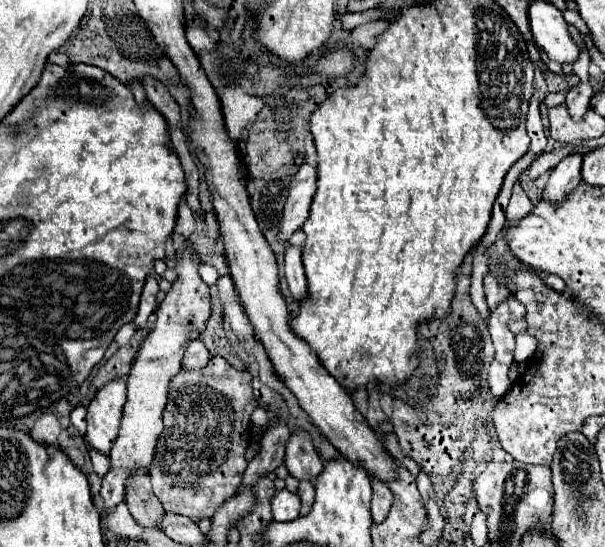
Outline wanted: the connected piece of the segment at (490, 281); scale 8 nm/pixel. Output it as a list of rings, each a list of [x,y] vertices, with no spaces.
[[[488,271],[484,277],[484,291],[486,291],[486,301],[488,307],[496,307],[500,301],[504,301],[510,295],[510,289],[504,281],[500,281],[494,271]]]

